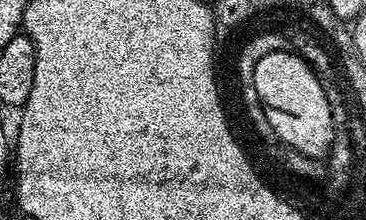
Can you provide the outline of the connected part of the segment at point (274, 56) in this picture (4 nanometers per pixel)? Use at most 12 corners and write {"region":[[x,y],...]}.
{"region":[[290,48],[256,64],[260,104],[280,140],[325,159],[329,96]]}

